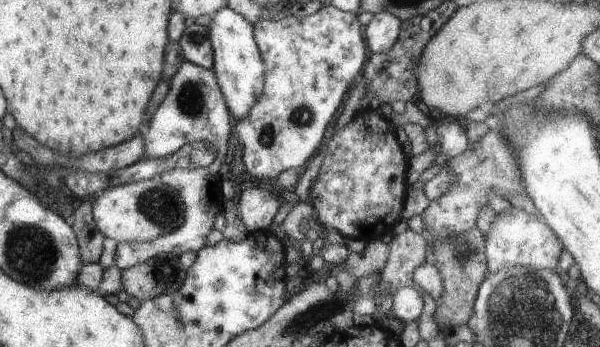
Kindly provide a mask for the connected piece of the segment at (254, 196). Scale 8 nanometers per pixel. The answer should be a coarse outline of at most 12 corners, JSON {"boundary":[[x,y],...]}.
{"boundary":[[250,187],[235,197],[248,232],[268,231],[282,204],[274,191]]}

